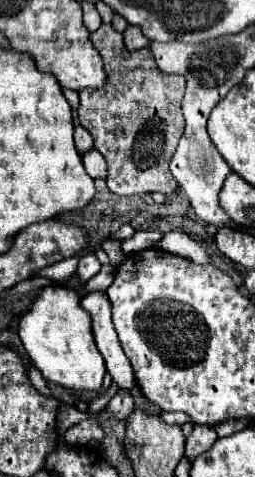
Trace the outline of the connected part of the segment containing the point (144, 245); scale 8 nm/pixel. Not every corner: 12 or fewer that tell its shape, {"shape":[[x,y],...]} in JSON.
{"shape":[[136,231],[122,242],[125,254],[153,248],[164,233]]}

